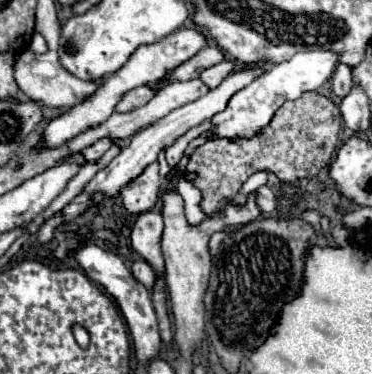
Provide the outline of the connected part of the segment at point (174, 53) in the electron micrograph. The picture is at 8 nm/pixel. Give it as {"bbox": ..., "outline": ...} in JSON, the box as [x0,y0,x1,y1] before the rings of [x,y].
{"bbox":[41,29,207,147],"outline":[[[177,29],[175,33],[167,35],[163,41],[157,41],[157,43],[151,43],[151,45],[141,45],[117,73],[107,75],[103,79],[99,89],[89,99],[85,99],[83,103],[75,105],[69,113],[59,115],[59,117],[55,117],[55,119],[51,119],[47,123],[47,127],[43,131],[45,137],[43,137],[41,147],[59,147],[59,145],[67,143],[69,139],[73,139],[75,135],[79,135],[81,131],[85,131],[89,127],[97,127],[99,123],[103,123],[115,111],[115,105],[119,103],[119,99],[127,91],[135,89],[139,85],[153,85],[153,83],[157,83],[159,79],[169,75],[175,67],[179,67],[181,63],[191,59],[195,53],[199,53],[205,45],[207,45],[205,37],[197,29]]]}

